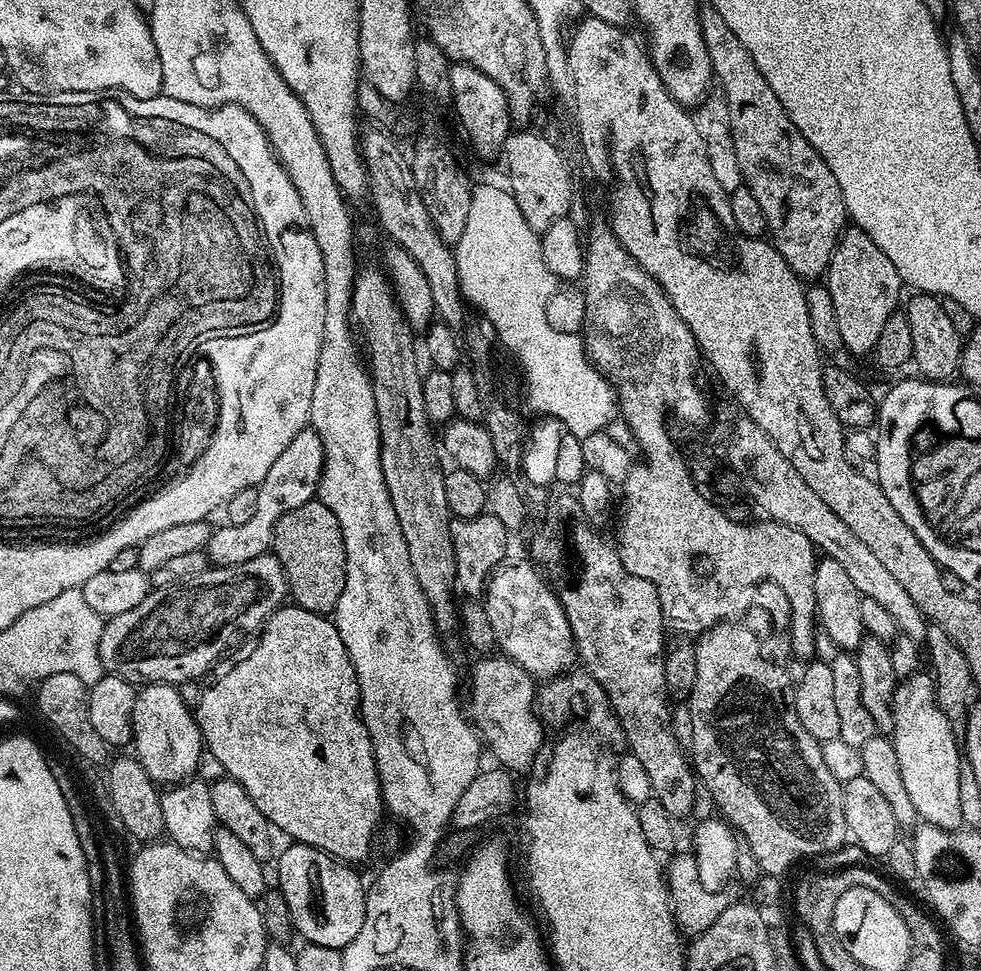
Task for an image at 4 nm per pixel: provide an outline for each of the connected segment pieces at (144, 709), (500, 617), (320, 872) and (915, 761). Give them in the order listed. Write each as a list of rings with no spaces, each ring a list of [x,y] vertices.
[[[145,683],[137,691],[130,744],[136,747],[135,758],[157,786],[178,784],[199,769],[202,757],[200,728],[193,709],[182,702],[177,685]]]
[[[530,560],[501,561],[488,577],[482,603],[501,653],[535,679],[551,679],[575,663],[577,654],[569,619],[555,589]]]
[[[292,842],[287,846],[289,848],[281,856],[279,853],[275,857],[274,865],[276,880],[280,883],[280,892],[284,895],[293,926],[309,944],[342,950],[354,942],[354,938],[358,938],[358,930],[362,930],[366,914],[366,884],[360,881],[357,869],[345,861],[327,856],[308,844]]]
[[[919,670],[908,679],[899,681],[892,699],[890,739],[894,750],[898,750],[898,766],[917,817],[923,823],[939,828],[959,829],[963,825],[961,799],[958,798],[962,748],[955,740],[951,722],[939,708],[936,686],[927,671]]]

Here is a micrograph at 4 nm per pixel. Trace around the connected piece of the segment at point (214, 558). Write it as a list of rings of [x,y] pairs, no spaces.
[[[311,426],[302,429],[278,454],[274,466],[266,470],[266,478],[258,485],[258,502],[256,504],[254,518],[241,524],[225,523],[224,528],[217,527],[208,539],[206,553],[213,565],[225,568],[226,566],[238,566],[242,562],[250,562],[250,558],[258,558],[265,555],[272,547],[272,535],[274,526],[278,526],[278,518],[290,510],[298,510],[306,502],[310,502],[317,495],[320,486],[320,475],[324,469],[324,447],[320,436]]]

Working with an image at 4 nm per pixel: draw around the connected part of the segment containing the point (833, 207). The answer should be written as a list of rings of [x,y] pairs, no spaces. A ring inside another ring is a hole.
[[[713,5],[704,8],[704,20],[700,23],[700,29],[706,42],[706,50],[710,54],[715,83],[720,83],[720,88],[728,99],[726,121],[733,134],[738,164],[744,175],[743,183],[752,191],[754,198],[758,198],[762,214],[766,214],[770,243],[778,250],[778,254],[782,254],[782,258],[786,258],[790,270],[794,270],[801,281],[819,281],[816,279],[819,276],[821,279],[828,271],[828,263],[832,261],[836,244],[840,241],[840,233],[844,231],[848,220],[842,190],[838,190],[838,178],[834,178],[830,166],[826,166],[814,146],[810,146],[810,142],[802,138],[798,126],[790,122],[790,114],[786,114],[782,102],[778,102],[778,94],[770,90],[770,82],[766,82],[762,70],[758,70],[746,46],[738,42],[738,34],[730,30],[730,25],[724,21],[722,14],[718,14],[718,10],[714,10]]]

